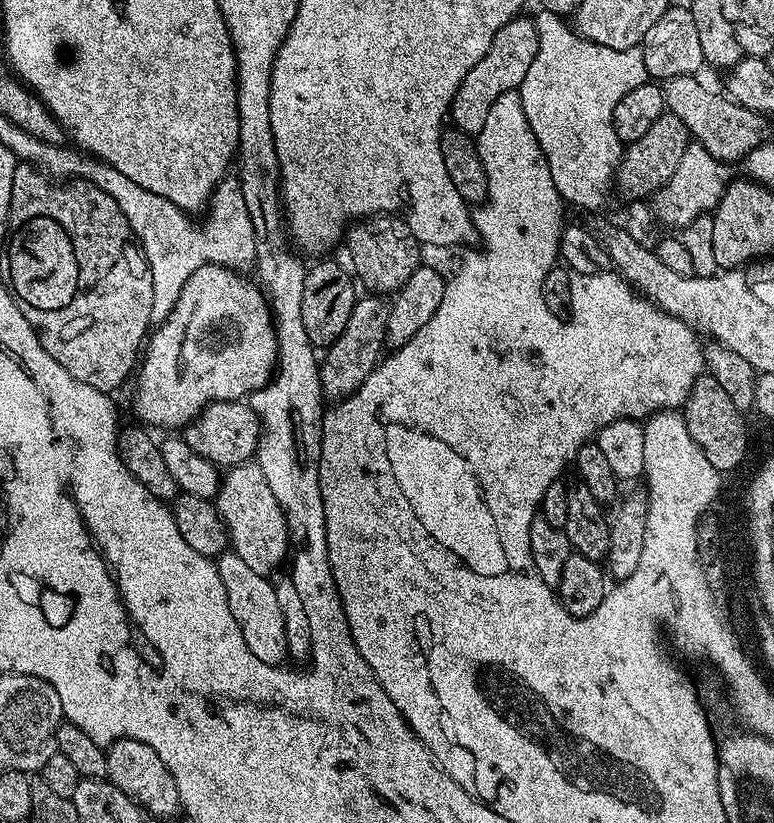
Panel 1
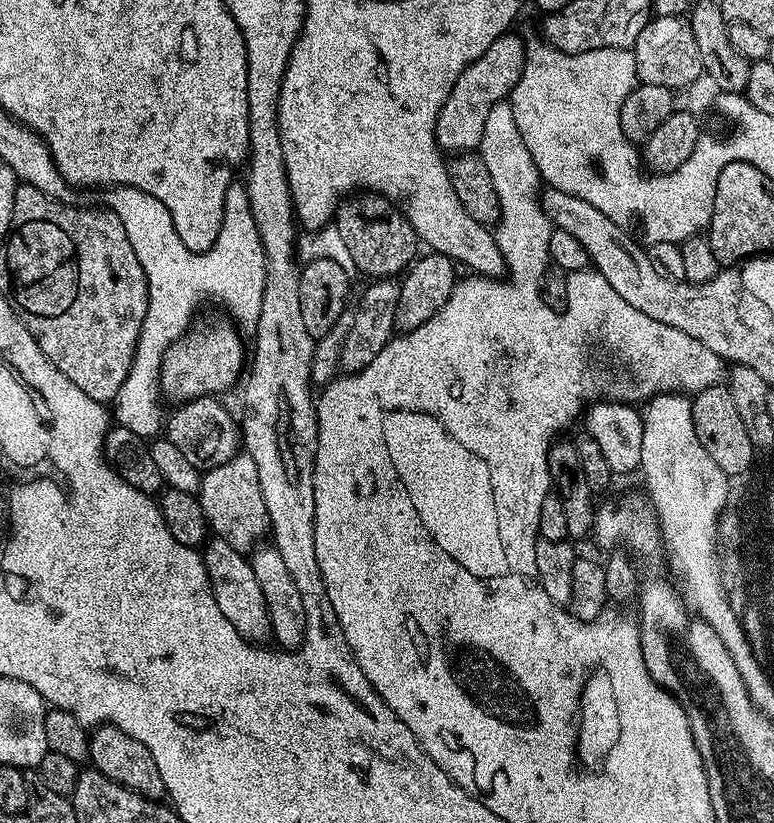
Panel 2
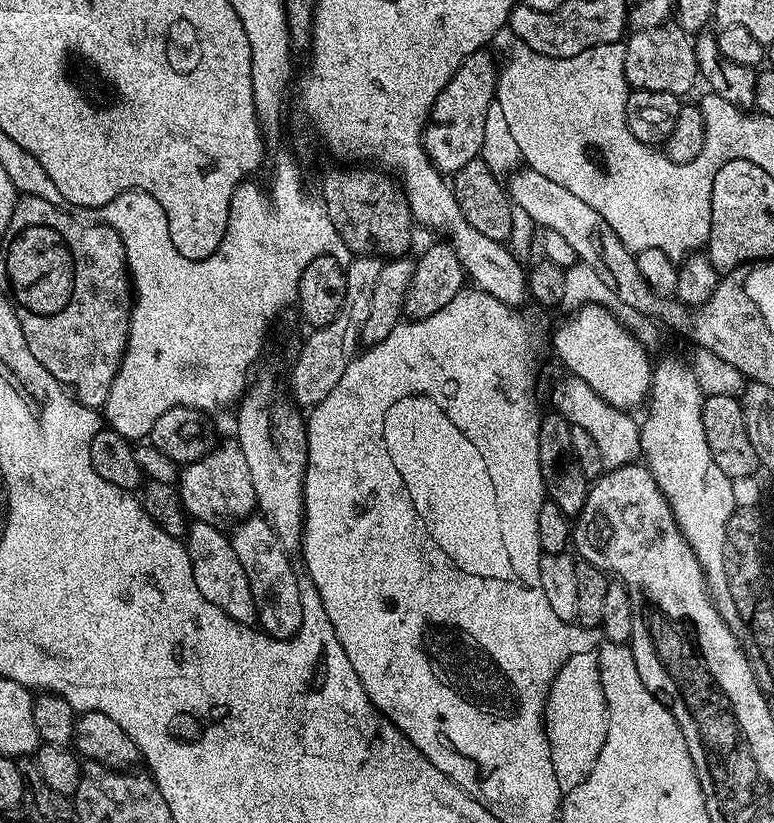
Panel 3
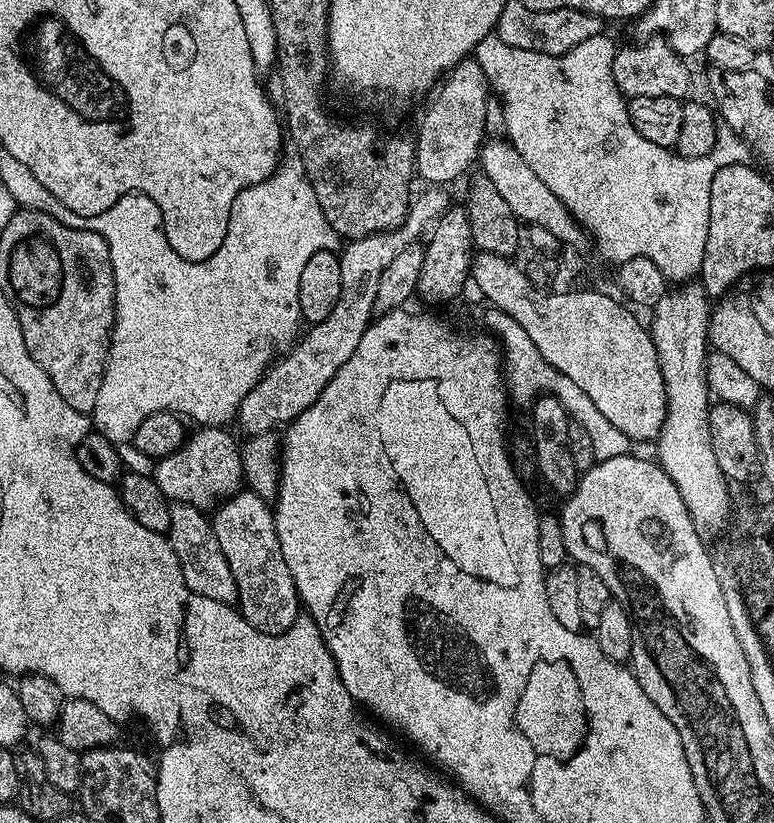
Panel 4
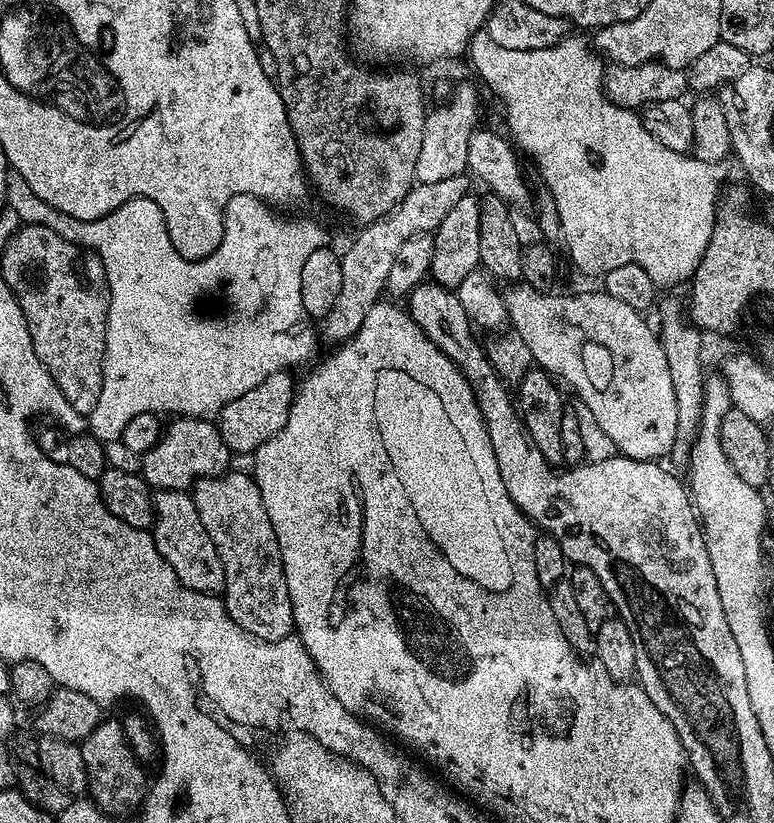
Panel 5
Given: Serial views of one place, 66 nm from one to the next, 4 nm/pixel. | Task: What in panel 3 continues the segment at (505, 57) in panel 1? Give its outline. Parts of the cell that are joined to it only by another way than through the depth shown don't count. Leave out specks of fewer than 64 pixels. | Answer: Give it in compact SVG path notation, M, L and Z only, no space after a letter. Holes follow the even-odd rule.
M481 50L475 56L466 58L434 102L428 125L424 127L424 149L439 172L455 174L466 166L466 162L477 159L483 153L486 110L490 110L496 99L498 75L498 64L488 54Z

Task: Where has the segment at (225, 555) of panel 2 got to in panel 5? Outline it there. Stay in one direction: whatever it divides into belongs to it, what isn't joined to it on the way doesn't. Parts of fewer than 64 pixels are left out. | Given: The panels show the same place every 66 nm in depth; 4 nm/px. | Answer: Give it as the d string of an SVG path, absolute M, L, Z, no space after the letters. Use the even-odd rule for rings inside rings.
M160 490L154 496L154 523L150 529L158 554L168 561L174 574L187 588L195 592L220 594L224 590L222 558L202 526L198 506L194 506L191 495L184 490Z

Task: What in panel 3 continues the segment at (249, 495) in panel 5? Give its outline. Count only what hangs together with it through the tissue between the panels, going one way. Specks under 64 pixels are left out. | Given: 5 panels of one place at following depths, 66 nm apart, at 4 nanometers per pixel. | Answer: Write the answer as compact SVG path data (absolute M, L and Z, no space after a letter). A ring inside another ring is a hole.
M253 514L231 529L230 539L234 554L246 572L246 582L254 594L258 608L258 624L262 631L275 640L290 640L302 626L302 598L300 580L288 561L289 549L276 536L263 515Z

